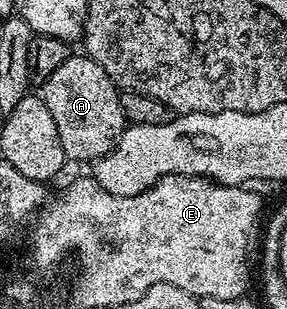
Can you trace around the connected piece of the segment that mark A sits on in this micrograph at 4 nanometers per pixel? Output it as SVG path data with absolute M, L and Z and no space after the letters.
M88 54L80 55L69 55L63 66L59 66L59 70L55 70L55 74L51 74L51 78L47 78L40 85L39 95L44 100L47 110L51 110L51 118L55 118L55 130L59 130L59 142L63 146L66 157L70 161L96 162L113 151L117 139L126 130L127 121L121 105L121 92L107 74L107 70L103 70L103 66L99 66L99 62L95 62Z

